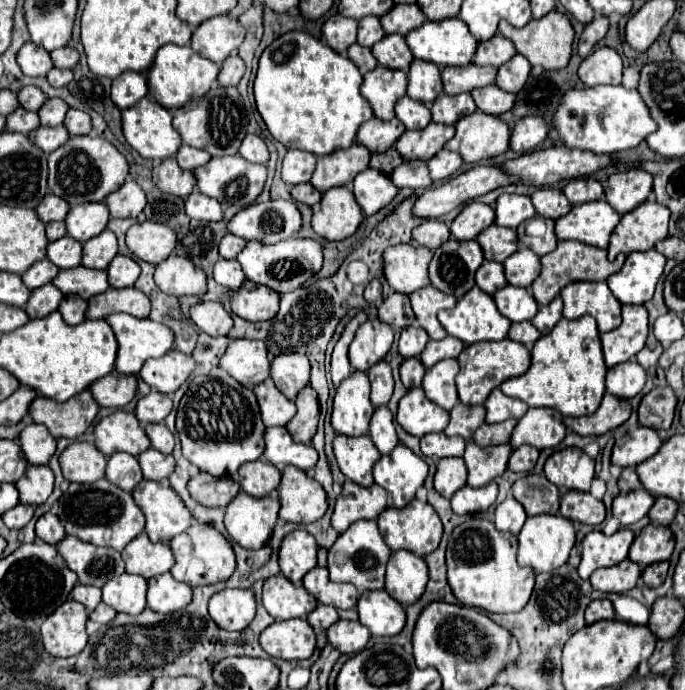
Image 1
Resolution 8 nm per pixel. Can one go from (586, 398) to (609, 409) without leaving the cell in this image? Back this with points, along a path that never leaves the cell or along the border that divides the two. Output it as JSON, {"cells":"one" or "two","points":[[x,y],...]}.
{"cells":"two","points":[[563,417],[582,417],[593,414],[600,407],[602,398],[604,397],[604,394],[606,392]]}

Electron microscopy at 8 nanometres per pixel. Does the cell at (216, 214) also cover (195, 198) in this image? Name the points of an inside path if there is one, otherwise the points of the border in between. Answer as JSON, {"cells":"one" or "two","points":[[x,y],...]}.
{"cells":"one","points":[[205,214],[202,203]]}

